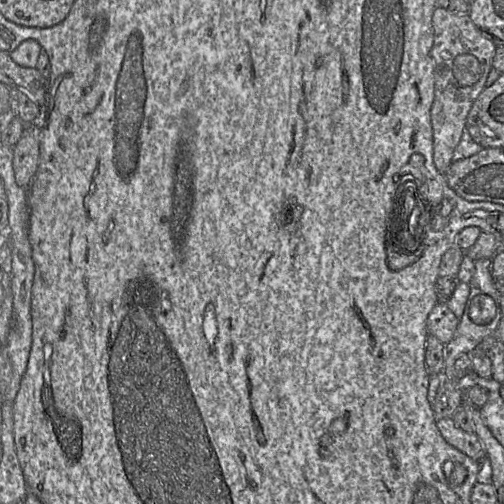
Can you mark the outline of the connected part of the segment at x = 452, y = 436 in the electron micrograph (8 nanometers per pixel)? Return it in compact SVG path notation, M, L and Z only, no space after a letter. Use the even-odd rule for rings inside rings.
M452 418L437 421L437 428L450 445L463 452L473 460L483 462L486 457L484 447L474 433L468 433L456 427Z

